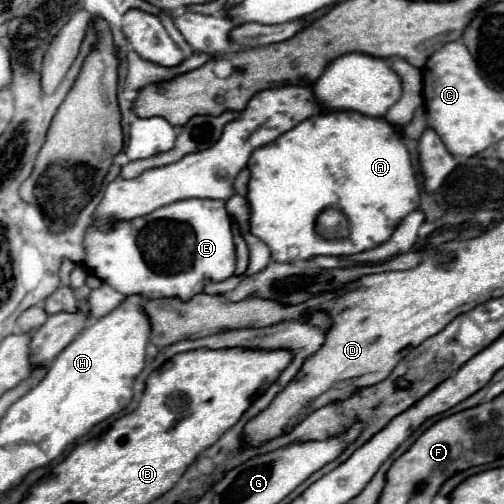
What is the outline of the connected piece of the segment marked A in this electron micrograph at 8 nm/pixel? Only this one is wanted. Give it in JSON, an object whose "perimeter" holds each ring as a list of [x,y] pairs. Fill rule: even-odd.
{"perimeter":[[[325,112],[315,114],[287,134],[279,136],[271,146],[263,146],[251,154],[251,180],[247,200],[251,204],[251,234],[267,242],[273,260],[289,262],[289,248],[297,248],[297,258],[309,256],[349,256],[379,246],[391,236],[391,226],[419,206],[417,180],[411,168],[409,152],[401,134],[383,118],[363,116],[359,112]],[[335,208],[349,220],[349,236],[327,240],[317,234],[315,224],[321,210]]]}

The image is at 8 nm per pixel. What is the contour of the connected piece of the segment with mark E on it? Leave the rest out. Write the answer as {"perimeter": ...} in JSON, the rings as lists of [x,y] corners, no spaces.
{"perimeter":[[[189,198],[161,206],[143,218],[123,222],[123,226],[117,226],[115,230],[111,230],[111,234],[99,234],[99,230],[91,230],[89,226],[85,234],[85,268],[125,296],[139,294],[143,298],[181,298],[183,302],[187,302],[195,294],[203,292],[205,280],[221,282],[235,274],[237,256],[231,224],[233,222],[225,210],[225,200]]]}

